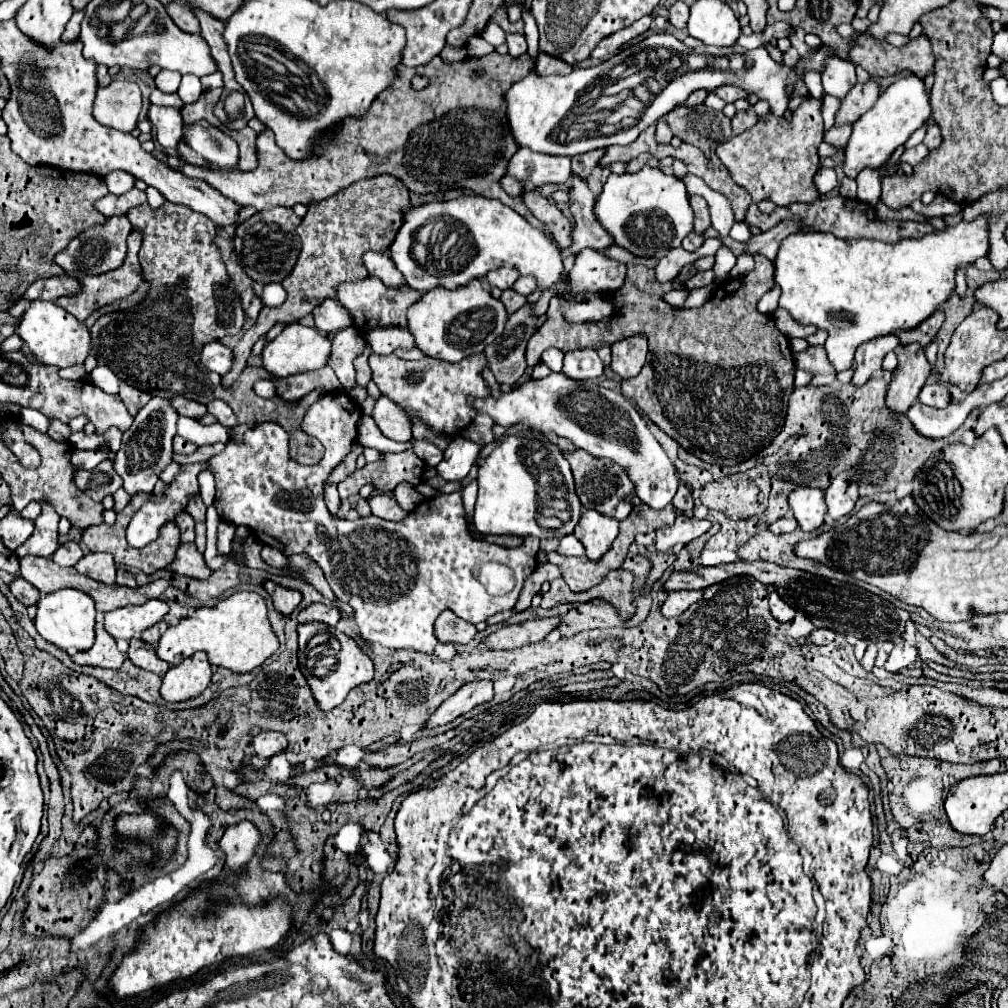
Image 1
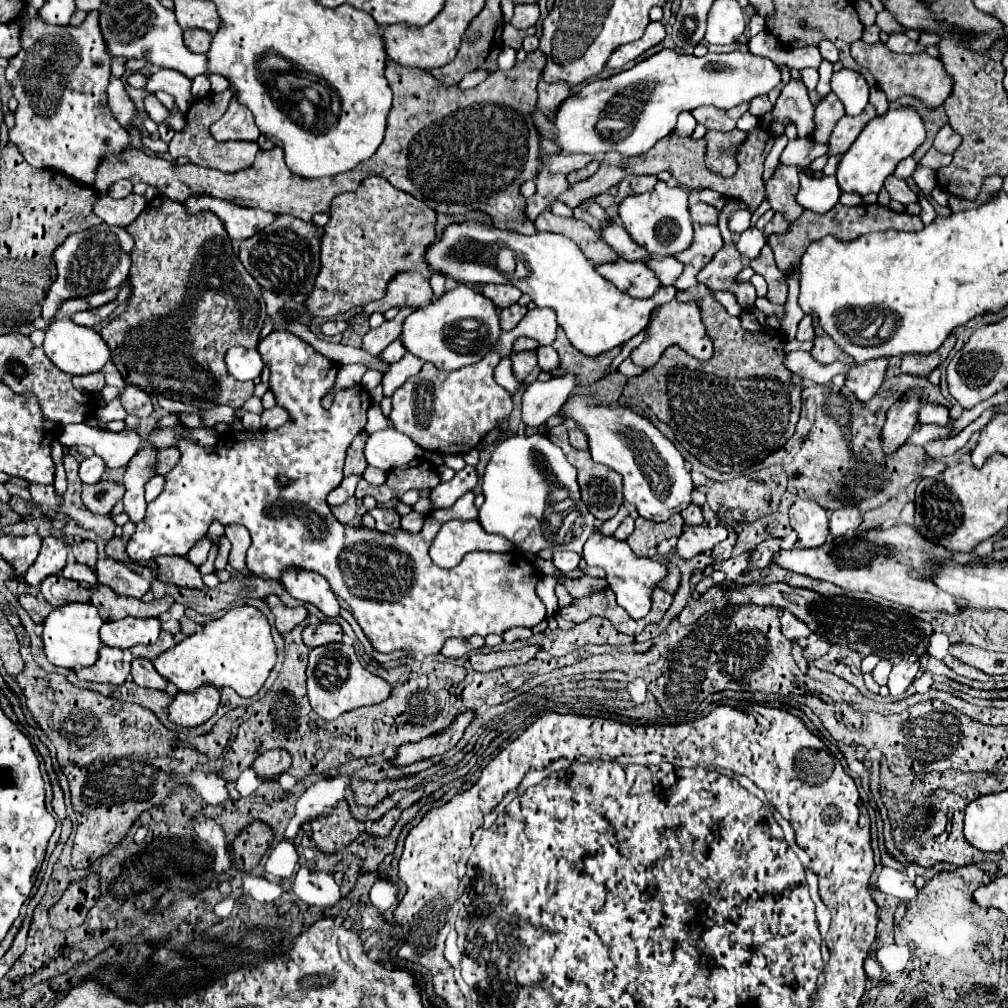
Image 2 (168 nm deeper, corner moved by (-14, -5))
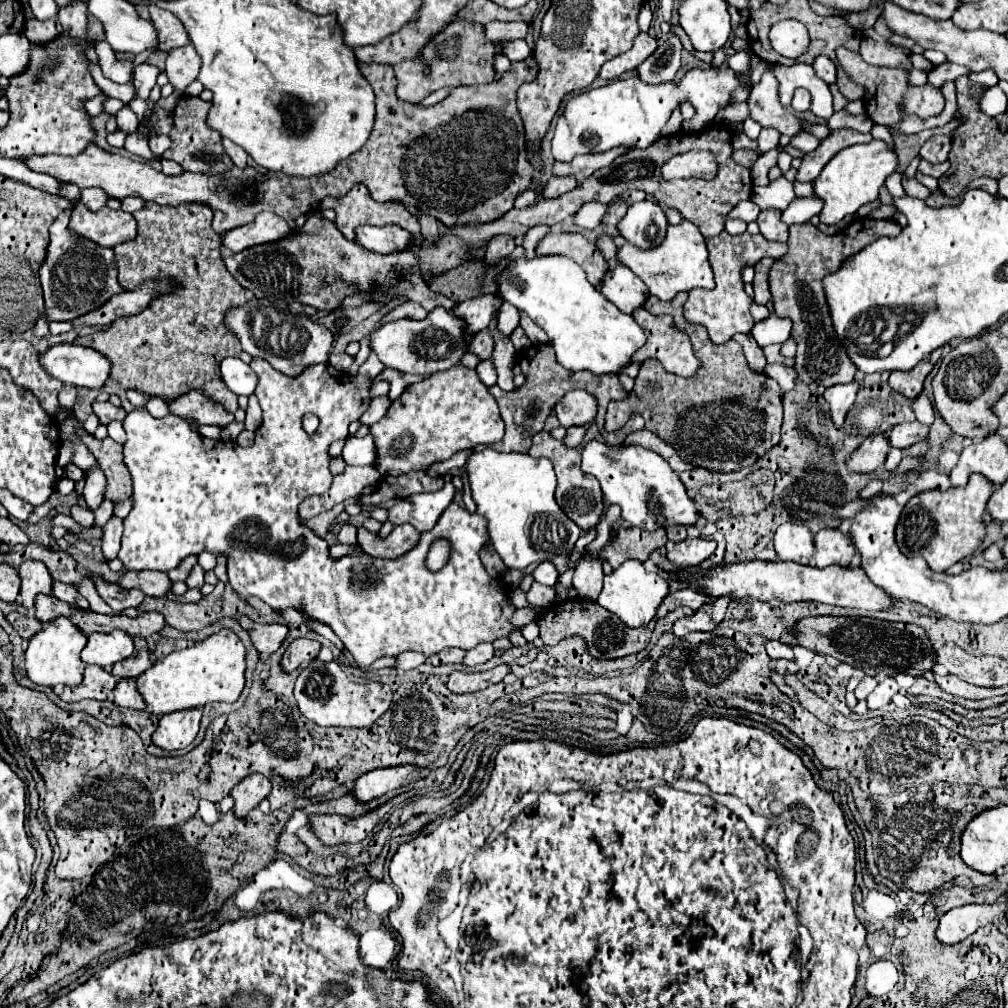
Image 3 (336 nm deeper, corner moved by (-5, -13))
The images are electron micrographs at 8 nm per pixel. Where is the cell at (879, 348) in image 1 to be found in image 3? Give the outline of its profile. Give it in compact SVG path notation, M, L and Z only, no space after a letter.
M851 382L851 384L837 384L837 386L831 386L823 392L823 398L827 400L829 408L831 408L831 420L837 428L843 426L843 420L845 420L845 414L847 410L853 406L855 402L855 396L857 396L857 390L859 390L859 384L857 382Z

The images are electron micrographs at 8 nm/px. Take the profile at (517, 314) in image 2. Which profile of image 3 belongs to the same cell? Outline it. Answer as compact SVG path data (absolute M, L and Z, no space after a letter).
M483 330L483 332L477 332L469 346L467 346L467 352L475 354L479 360L489 360L491 358L491 352L493 352L493 338L489 334L489 330Z

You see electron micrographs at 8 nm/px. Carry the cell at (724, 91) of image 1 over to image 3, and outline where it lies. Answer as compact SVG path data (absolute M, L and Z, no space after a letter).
M767 70L763 74L763 80L753 86L753 92L747 104L751 110L751 118L761 126L773 126L787 136L795 136L803 132L799 118L795 114L789 114L783 106L779 106L777 80L771 70Z

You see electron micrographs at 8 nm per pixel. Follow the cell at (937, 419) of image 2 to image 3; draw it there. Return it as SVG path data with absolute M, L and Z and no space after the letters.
M909 422L909 424L897 424L887 432L887 440L893 448L907 448L921 440L925 440L929 434L929 426L921 422Z

